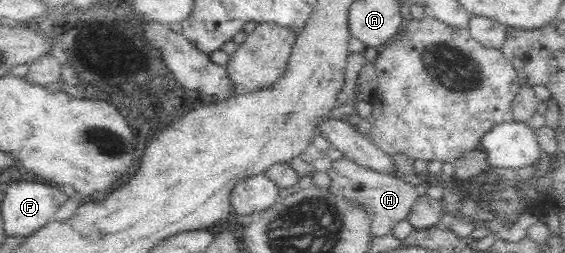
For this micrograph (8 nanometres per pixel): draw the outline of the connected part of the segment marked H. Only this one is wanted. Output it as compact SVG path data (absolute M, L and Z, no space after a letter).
M336 155L333 156L332 166L326 173L331 180L329 189L334 194L341 194L348 200L361 202L365 206L371 220L372 237L390 234L398 222L407 218L412 205L420 195L415 186L402 181L400 175L378 173Z

